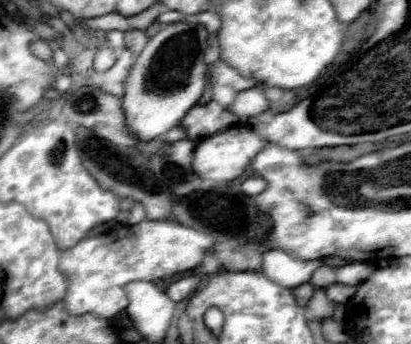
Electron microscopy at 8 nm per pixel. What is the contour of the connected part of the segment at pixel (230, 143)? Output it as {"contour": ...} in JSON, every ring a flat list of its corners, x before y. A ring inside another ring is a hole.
{"contour":[[234,124,234,128,226,128,226,132,218,132,218,136,210,136,210,140,200,140,194,148,194,172,198,172,204,180,214,182,230,182,240,178,246,168,252,164,254,156,266,146,268,142,258,138,254,128,248,124]]}

